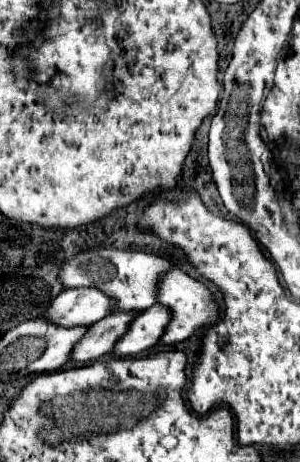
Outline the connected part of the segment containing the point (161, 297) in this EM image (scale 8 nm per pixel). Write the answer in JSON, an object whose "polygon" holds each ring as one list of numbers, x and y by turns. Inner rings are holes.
{"polygon":[[173,267,169,269,161,279,159,279,159,289,157,289,157,303,159,305,165,305,171,313,171,321,169,325,165,327,165,333,161,335,159,343,163,345,173,345,173,343,179,343,179,341,185,341,187,337,191,337,197,329,201,327,207,327,211,323,215,323,219,319,219,311,217,311,217,305,209,293,209,289,191,279,189,275,185,275,181,269]]}

